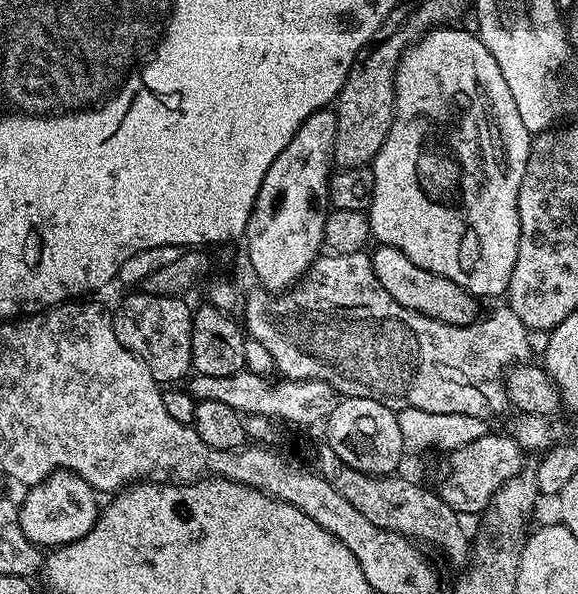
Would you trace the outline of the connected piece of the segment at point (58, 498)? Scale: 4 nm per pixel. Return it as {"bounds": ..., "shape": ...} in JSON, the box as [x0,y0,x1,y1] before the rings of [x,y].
{"bounds":[19,471,101,549],"shape":[[[54,471],[45,481],[30,488],[20,502],[19,520],[26,539],[43,549],[54,549],[79,540],[95,527],[101,510],[98,494],[80,475],[71,471]]]}

